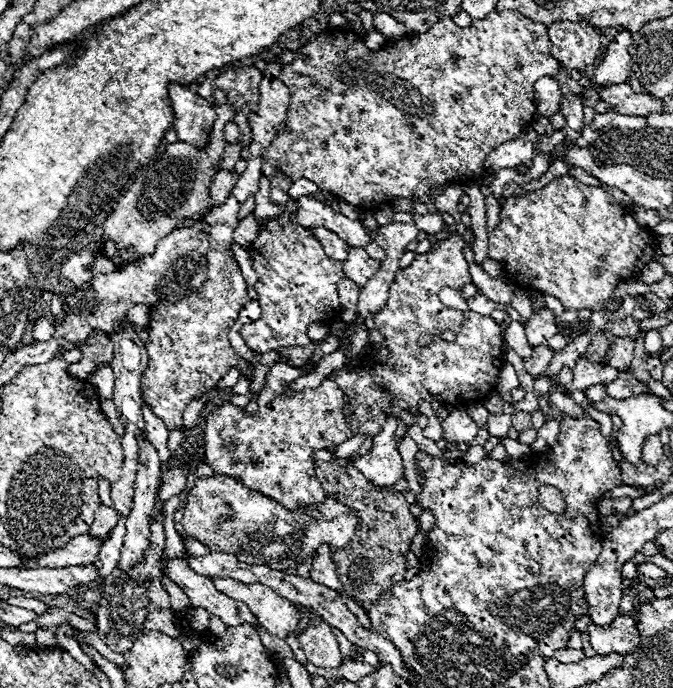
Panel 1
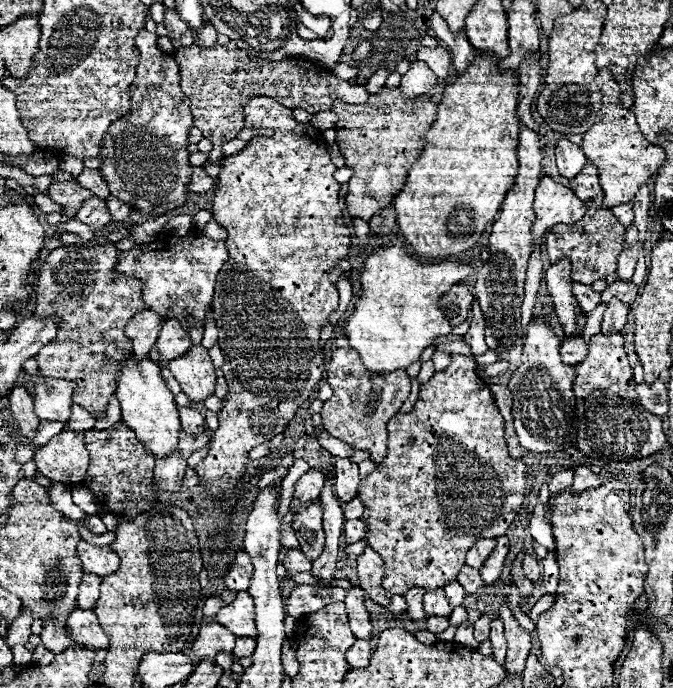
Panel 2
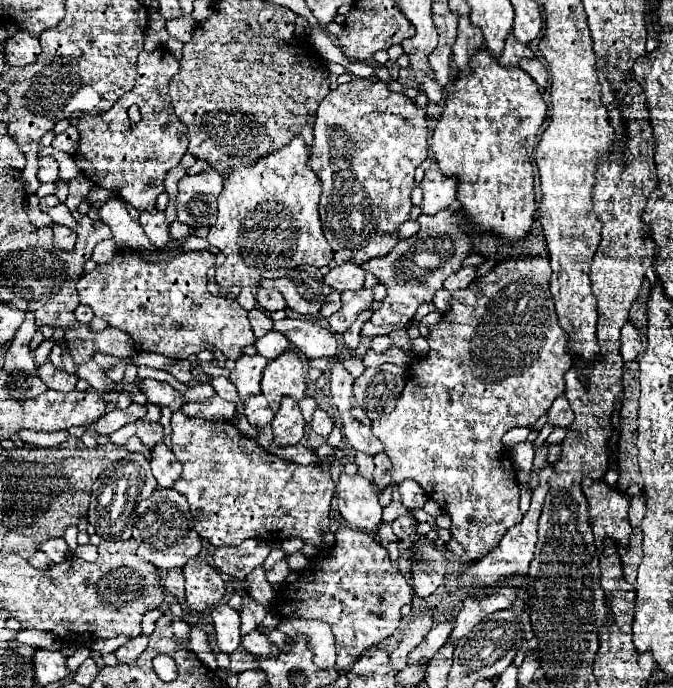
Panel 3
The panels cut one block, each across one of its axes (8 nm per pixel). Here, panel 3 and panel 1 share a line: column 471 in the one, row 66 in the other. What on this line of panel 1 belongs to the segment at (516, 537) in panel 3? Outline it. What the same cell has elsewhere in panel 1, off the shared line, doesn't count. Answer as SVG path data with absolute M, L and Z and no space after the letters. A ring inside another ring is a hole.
M554 22L548 26L548 38L552 42L552 56L566 68L584 70L594 64L602 50L600 32L588 22Z

